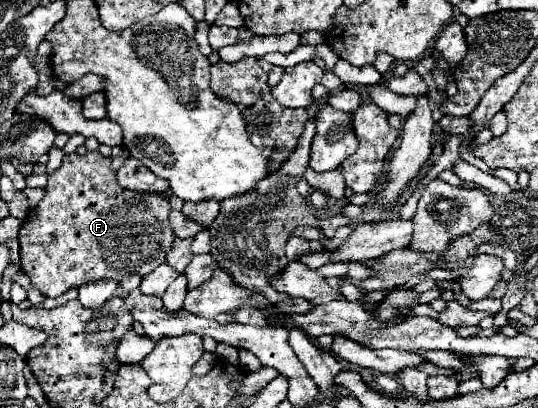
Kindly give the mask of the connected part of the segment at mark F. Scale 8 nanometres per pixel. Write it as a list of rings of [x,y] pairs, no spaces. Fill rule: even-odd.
[[[93,151],[93,153],[85,153],[85,155],[79,155],[77,153],[71,153],[71,155],[65,155],[63,157],[63,165],[53,173],[49,175],[47,179],[47,187],[45,187],[45,195],[43,199],[39,201],[39,205],[35,209],[29,209],[27,213],[27,219],[23,221],[23,227],[19,231],[19,249],[21,249],[21,269],[27,273],[27,277],[31,279],[33,287],[37,287],[39,291],[43,291],[45,297],[59,297],[63,293],[67,293],[69,289],[73,287],[79,287],[83,283],[89,283],[89,281],[97,281],[97,279],[113,279],[113,281],[121,281],[127,273],[139,273],[139,275],[147,275],[151,273],[157,265],[161,265],[165,261],[165,255],[169,253],[171,249],[171,241],[173,241],[173,231],[171,231],[171,225],[169,225],[169,197],[155,197],[155,193],[143,193],[143,197],[139,197],[137,193],[127,193],[127,189],[119,189],[117,181],[115,181],[115,173],[111,171],[111,159],[105,159],[101,153]]]

